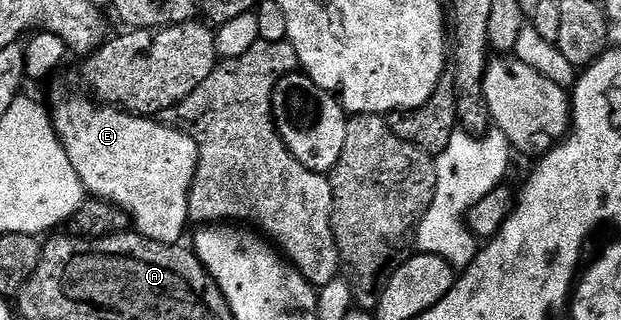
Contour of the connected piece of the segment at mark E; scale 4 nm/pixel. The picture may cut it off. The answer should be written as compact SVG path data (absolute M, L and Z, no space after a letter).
M69 95L51 107L55 133L63 149L67 149L67 157L71 157L71 165L75 165L75 171L79 173L86 192L92 198L104 199L127 212L136 234L146 235L160 243L180 244L185 226L191 223L189 194L199 161L197 142L186 131L156 118L133 115L130 111L98 105L92 98L89 99L81 95Z

